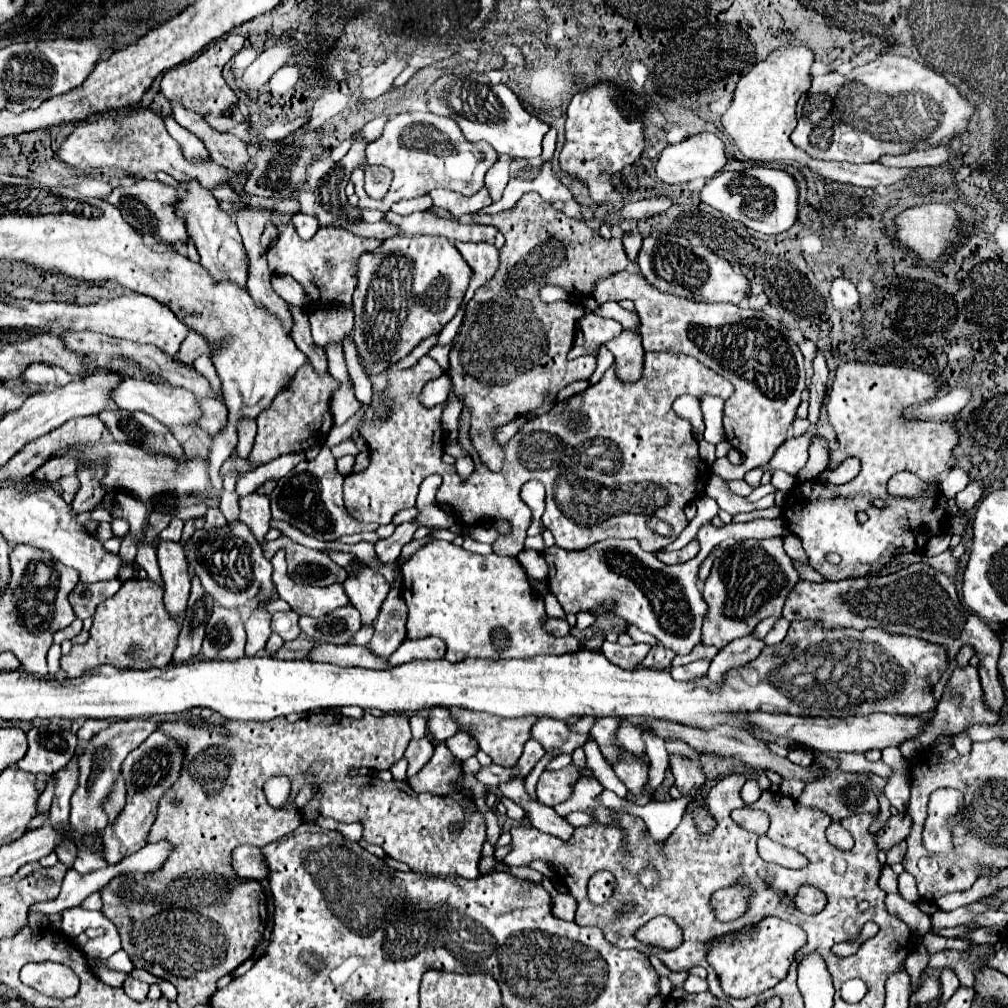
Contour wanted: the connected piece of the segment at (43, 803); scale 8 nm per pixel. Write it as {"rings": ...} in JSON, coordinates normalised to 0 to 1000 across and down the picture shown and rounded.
{"rings":[[[52,769],[52,771],[53,772],[50,773],[45,785],[43,785],[43,787],[39,791],[37,798],[37,809],[47,806],[51,800],[54,789],[53,779],[55,779],[55,769]]]}

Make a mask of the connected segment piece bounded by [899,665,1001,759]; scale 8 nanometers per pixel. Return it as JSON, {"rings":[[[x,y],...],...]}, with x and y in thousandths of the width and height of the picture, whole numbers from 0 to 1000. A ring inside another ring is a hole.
{"rings":[[[949,662],[939,678],[939,686],[941,688],[947,688],[945,691],[943,689],[936,689],[934,695],[930,699],[930,709],[922,716],[918,724],[910,731],[899,735],[894,739],[893,745],[899,753],[909,749],[911,745],[921,742],[933,729],[949,729],[957,723],[961,723],[963,719],[967,717],[977,717],[977,719],[987,719],[993,709],[983,705],[977,695],[975,695],[975,684],[973,684],[973,678],[971,678],[971,668],[967,662]]]}

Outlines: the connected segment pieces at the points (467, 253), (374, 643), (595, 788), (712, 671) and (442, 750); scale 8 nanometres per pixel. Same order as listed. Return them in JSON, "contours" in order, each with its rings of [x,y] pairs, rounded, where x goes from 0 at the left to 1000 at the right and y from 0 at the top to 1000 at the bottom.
{"contours":[[[[453,241],[455,251],[467,265],[469,273],[459,297],[459,303],[469,295],[473,285],[481,283],[493,269],[493,247],[485,241]]],[[[388,584],[370,620],[372,628],[370,634],[366,636],[366,644],[370,644],[372,650],[386,652],[404,634],[402,618],[404,618],[402,594],[398,592],[396,584]]],[[[576,771],[576,777],[572,777],[572,781],[568,781],[568,789],[566,793],[563,793],[561,797],[549,801],[553,809],[563,811],[568,805],[578,805],[578,807],[586,807],[594,813],[594,816],[598,818],[606,818],[606,805],[594,795],[598,781],[592,777],[592,773],[582,773]]],[[[743,630],[741,634],[729,634],[727,638],[723,638],[721,642],[717,642],[711,652],[705,656],[705,662],[701,666],[701,672],[705,678],[715,680],[719,668],[723,668],[725,664],[737,662],[741,658],[745,658],[747,654],[751,654],[751,650],[757,646],[757,636],[749,634],[747,630]]],[[[439,737],[432,739],[432,747],[426,753],[426,757],[420,761],[418,767],[414,767],[410,773],[406,773],[406,779],[412,787],[430,787],[439,790],[459,787],[457,777],[459,763],[453,757],[451,749]]]]}

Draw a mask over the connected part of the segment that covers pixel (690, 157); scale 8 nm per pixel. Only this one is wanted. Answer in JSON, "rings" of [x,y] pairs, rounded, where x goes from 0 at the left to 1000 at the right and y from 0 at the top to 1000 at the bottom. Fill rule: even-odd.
{"rings":[[[693,132],[693,134],[678,138],[672,144],[660,146],[658,152],[654,154],[650,174],[658,182],[682,182],[682,180],[688,180],[688,178],[693,178],[693,176],[705,178],[709,172],[713,172],[717,168],[719,162],[721,162],[721,156],[719,156],[717,140],[707,132]]]}

